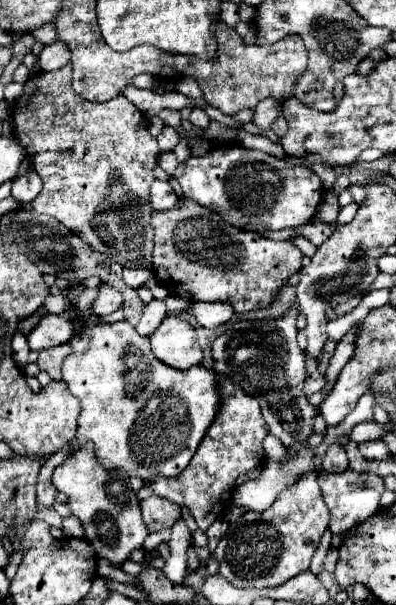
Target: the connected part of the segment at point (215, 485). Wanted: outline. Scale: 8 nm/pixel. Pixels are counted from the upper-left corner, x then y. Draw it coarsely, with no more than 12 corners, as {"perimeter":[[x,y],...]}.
{"perimeter":[[217,374],[219,412],[189,466],[153,492],[201,530],[237,476],[264,464],[259,402]]}

